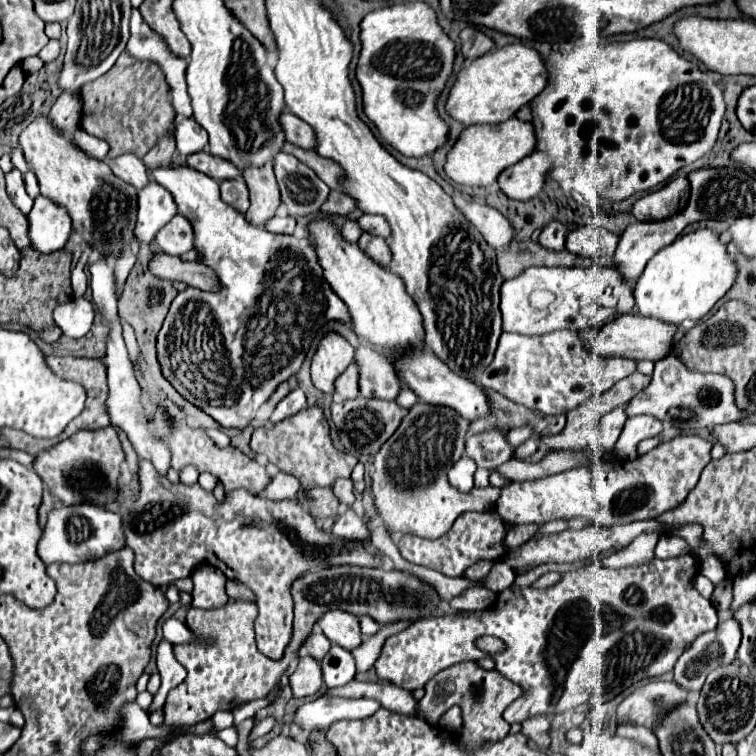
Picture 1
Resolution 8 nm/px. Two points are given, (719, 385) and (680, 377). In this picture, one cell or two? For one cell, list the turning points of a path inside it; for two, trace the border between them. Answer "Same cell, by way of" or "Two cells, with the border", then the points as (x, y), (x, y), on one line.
Same cell, by way of (700, 382)

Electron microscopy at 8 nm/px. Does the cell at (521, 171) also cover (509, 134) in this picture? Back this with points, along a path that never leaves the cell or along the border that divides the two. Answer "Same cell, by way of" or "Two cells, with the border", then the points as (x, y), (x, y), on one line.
Two cells, with the border (498, 180), (500, 174), (506, 168), (523, 160), (535, 150)

